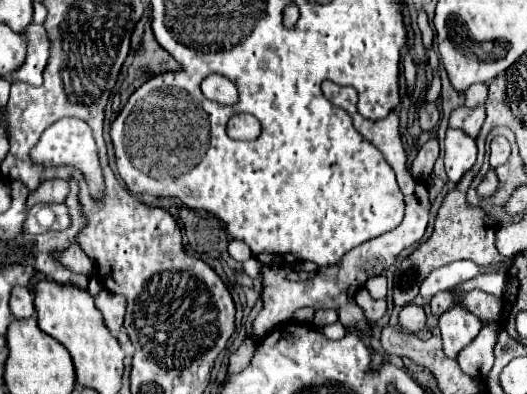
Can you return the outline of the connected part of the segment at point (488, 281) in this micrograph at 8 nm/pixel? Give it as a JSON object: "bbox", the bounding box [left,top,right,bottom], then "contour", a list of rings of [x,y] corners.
{"bbox":[455,273,507,299],"contour":[[[496,273],[479,275],[479,277],[471,279],[471,283],[459,285],[459,287],[455,287],[455,289],[457,289],[457,291],[469,291],[469,289],[475,289],[475,287],[481,287],[485,292],[503,299],[507,291],[507,277]]]}

